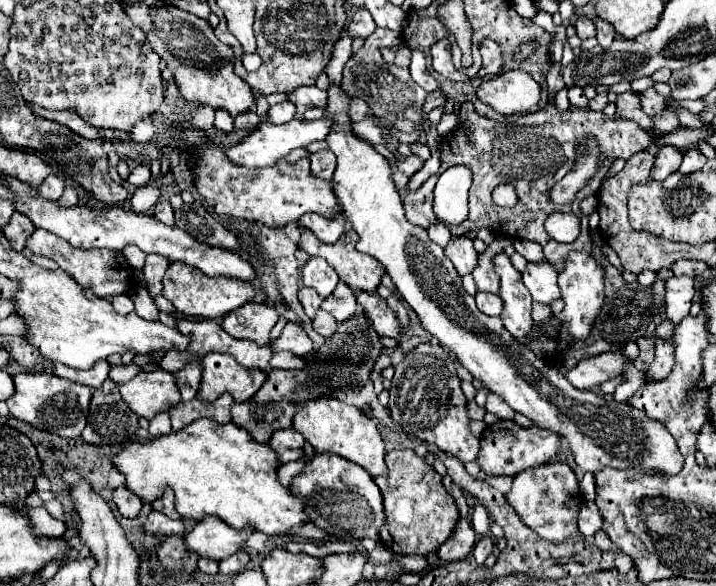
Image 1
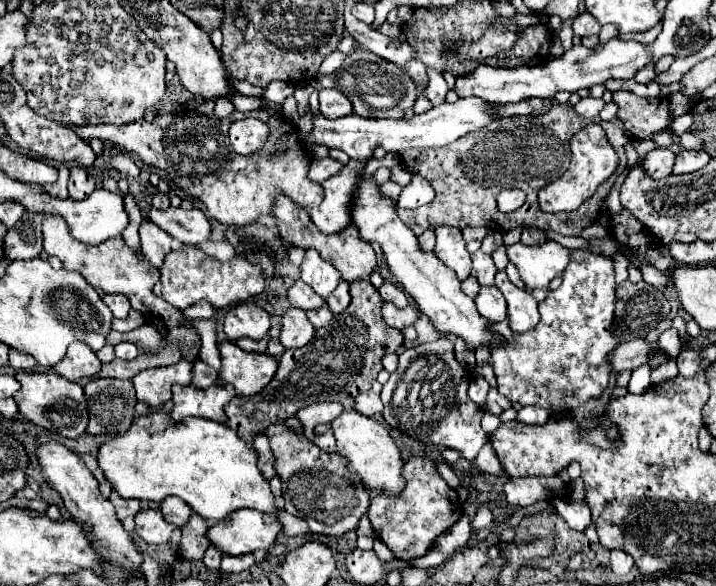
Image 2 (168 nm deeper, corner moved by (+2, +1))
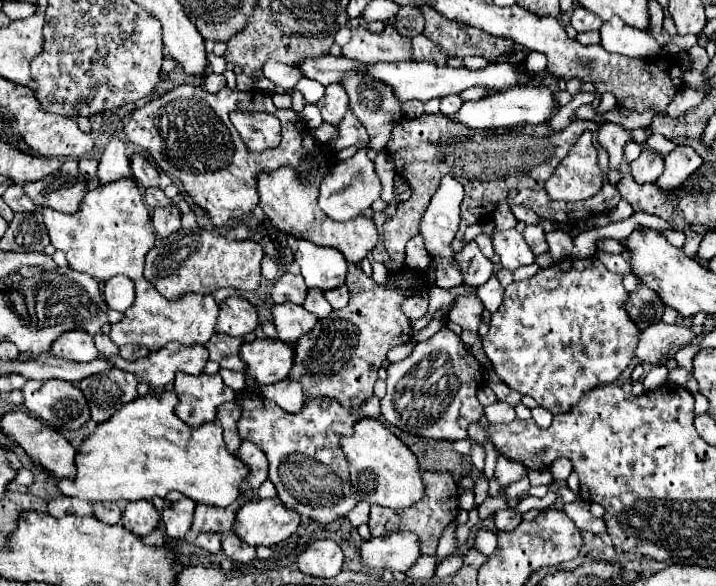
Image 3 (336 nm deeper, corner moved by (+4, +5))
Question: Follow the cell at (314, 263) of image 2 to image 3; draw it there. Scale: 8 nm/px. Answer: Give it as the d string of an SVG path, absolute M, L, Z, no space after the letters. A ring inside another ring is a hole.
M299 240L295 262L299 264L301 276L309 288L333 290L345 282L347 260L335 248L323 248L313 242Z

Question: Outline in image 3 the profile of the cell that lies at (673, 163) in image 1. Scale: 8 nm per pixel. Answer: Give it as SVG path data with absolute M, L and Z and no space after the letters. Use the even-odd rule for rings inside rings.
M645 148L637 160L631 162L631 174L637 182L655 182L663 172L663 156Z

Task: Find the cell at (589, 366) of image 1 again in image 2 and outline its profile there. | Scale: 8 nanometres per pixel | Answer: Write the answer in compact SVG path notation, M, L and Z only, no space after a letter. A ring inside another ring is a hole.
M643 338L623 342L617 346L617 350L611 354L613 362L613 372L623 372L623 370L635 370L643 364L649 362L649 358L659 350L659 344L653 346Z

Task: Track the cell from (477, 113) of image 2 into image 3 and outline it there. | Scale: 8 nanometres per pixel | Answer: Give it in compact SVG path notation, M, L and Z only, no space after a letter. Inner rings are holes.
M517 86L517 88L509 88L505 92L487 94L481 100L463 102L461 110L457 110L455 114L449 114L447 120L455 122L455 124L469 126L473 130L477 130L477 128L505 128L505 126L523 124L523 122L539 124L539 122L551 120L553 104L555 104L555 100L553 100L547 86Z

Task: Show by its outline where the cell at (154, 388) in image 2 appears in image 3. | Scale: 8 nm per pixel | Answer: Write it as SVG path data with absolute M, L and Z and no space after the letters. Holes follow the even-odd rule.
M171 342L169 346L151 352L145 358L139 358L135 362L127 362L121 356L107 358L113 362L113 366L131 372L139 382L147 382L149 388L163 388L169 382L173 382L177 372L199 376L205 368L209 354L205 346L181 346Z

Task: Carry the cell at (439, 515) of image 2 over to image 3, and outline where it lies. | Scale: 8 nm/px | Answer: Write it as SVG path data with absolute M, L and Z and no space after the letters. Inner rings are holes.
M421 470L421 480L425 484L425 498L421 502L417 502L417 506L411 506L409 510L389 512L389 508L381 508L377 504L371 504L369 530L371 530L373 536L387 534L389 530L409 530L409 532L417 534L419 546L421 546L421 554L435 554L443 530L457 518L457 512L459 512L459 502L457 502L459 500L459 490L457 490L457 484L455 484L455 480L453 480L453 476L449 472L441 474L441 472Z

